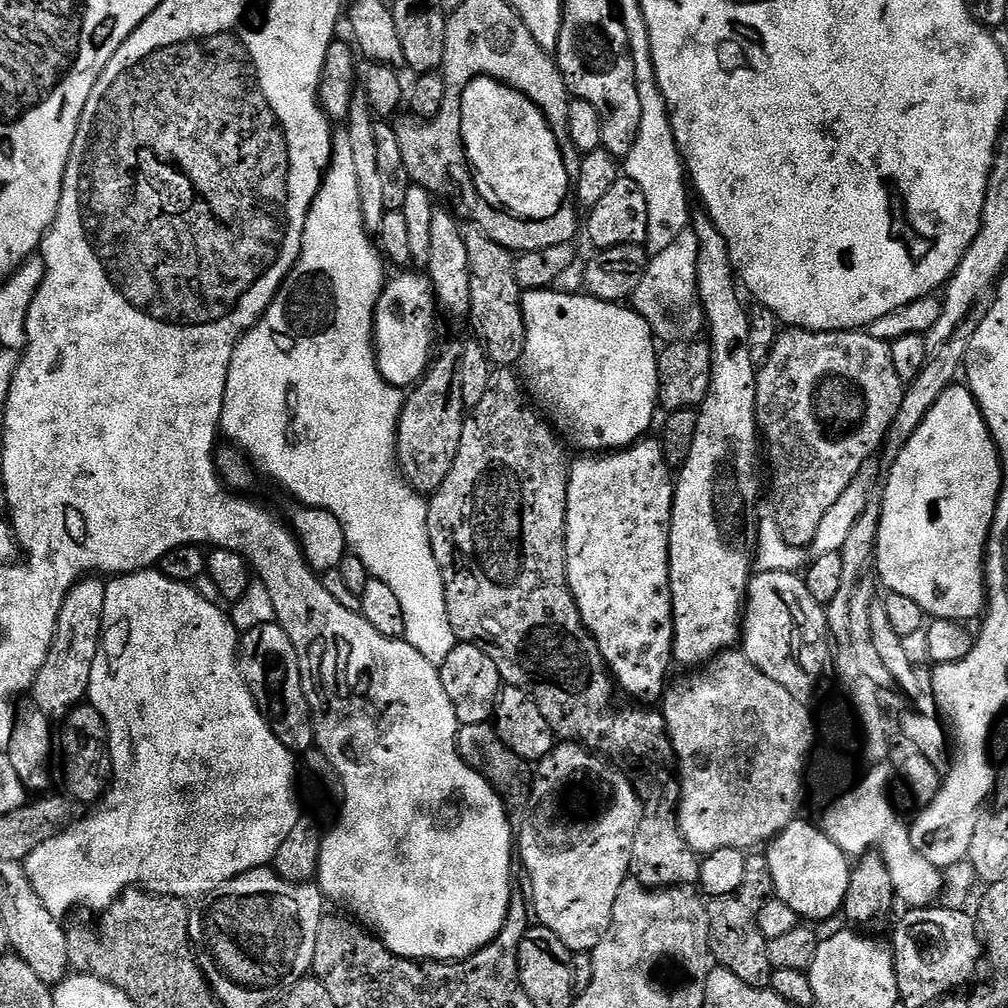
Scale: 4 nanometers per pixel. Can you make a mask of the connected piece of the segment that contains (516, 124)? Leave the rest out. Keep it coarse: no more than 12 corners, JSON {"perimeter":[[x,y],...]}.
{"perimeter":[[488,76],[462,94],[482,198],[533,219],[578,171],[533,100]]}

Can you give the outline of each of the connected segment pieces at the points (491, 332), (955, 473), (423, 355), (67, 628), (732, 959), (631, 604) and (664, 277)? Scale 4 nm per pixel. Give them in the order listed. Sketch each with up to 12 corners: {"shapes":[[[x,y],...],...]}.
{"shapes":[[[463,229],[470,321],[496,366],[526,346],[516,256]],[[953,386],[887,469],[879,583],[986,608],[996,442]],[[391,277],[374,347],[388,384],[411,389],[436,344],[431,281]],[[106,584],[66,594],[30,686],[49,718],[85,703],[104,628]],[[769,862],[707,903],[713,961],[755,988],[774,971],[758,926]],[[661,441],[568,469],[568,585],[615,683],[674,664]],[[698,238],[649,259],[630,298],[661,341],[705,331]]]}

